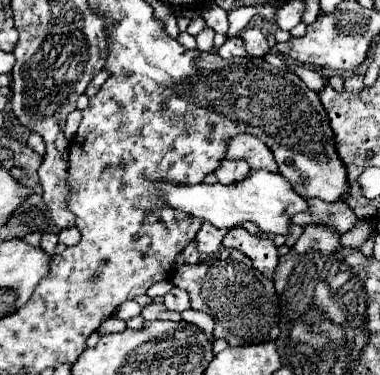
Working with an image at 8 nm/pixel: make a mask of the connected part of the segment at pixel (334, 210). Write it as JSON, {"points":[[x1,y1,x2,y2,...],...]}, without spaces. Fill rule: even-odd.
{"points":[[306,198,308,202,308,210,302,214,292,216,292,224,298,226,306,226,306,224,326,224,332,226,334,230,338,230,340,234,348,232,350,228,354,228,354,224,358,222,358,218,354,216,354,212,350,210,350,206,346,202,322,202,318,198]]}

